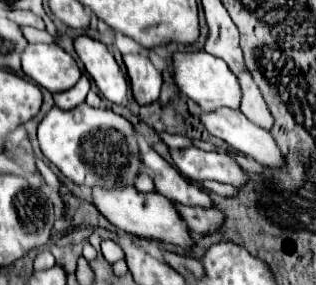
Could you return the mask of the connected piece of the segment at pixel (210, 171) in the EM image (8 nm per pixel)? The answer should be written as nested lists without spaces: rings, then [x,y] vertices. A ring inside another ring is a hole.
[[[197,147],[189,149],[173,149],[177,151],[173,155],[175,165],[179,171],[191,179],[191,181],[219,181],[219,183],[229,183],[235,187],[247,185],[249,175],[239,163],[229,155],[229,153],[219,153],[219,151],[203,151]]]

